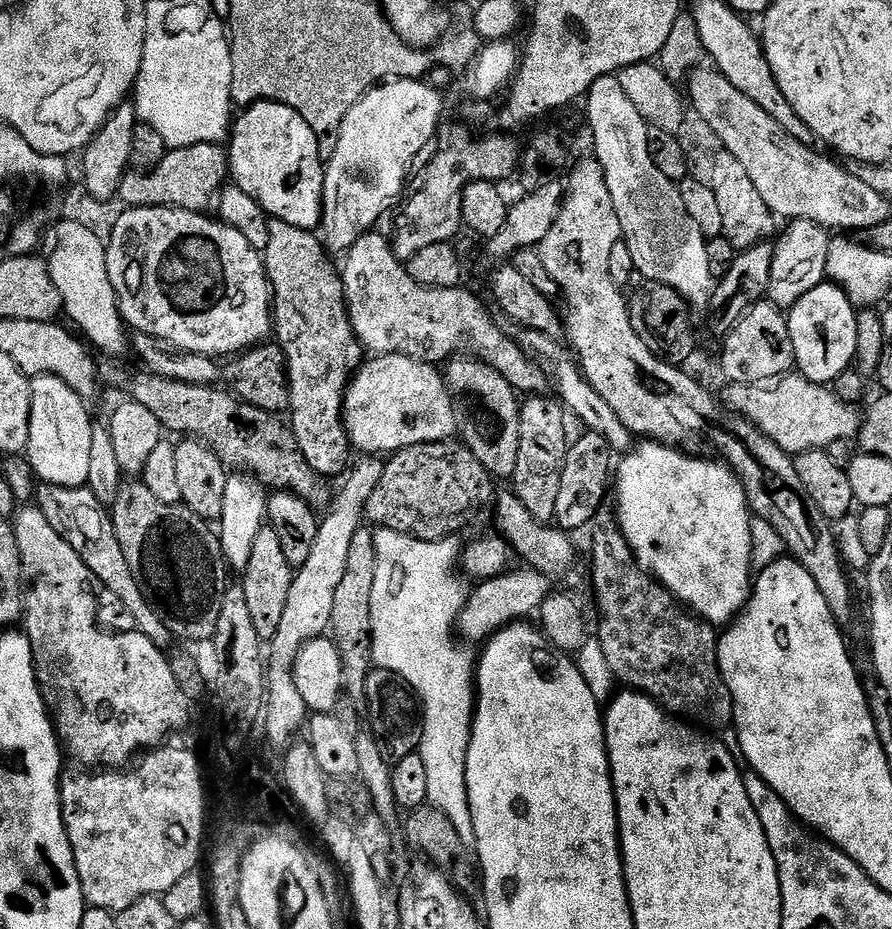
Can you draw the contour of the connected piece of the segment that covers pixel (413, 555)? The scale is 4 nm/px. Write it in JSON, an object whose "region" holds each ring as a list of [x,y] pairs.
{"region":[[[376,528],[372,532],[374,550],[378,554],[378,571],[374,574],[374,594],[370,598],[372,619],[372,658],[377,669],[400,677],[414,693],[424,721],[424,733],[418,749],[427,773],[427,803],[446,814],[450,826],[458,830],[461,849],[475,853],[474,818],[470,814],[468,787],[466,786],[466,754],[472,737],[472,718],[476,711],[474,691],[474,656],[464,648],[456,648],[452,641],[457,620],[464,608],[466,590],[460,585],[458,565],[462,555],[459,539],[426,542],[412,536],[403,536],[389,528]]]}

